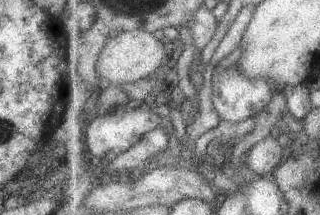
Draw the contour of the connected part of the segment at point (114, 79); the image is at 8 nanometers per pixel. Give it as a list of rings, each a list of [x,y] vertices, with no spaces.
[[[147,30],[122,31],[114,34],[100,54],[97,71],[105,86],[138,82],[152,77],[173,56],[175,44],[169,43],[160,33]]]

